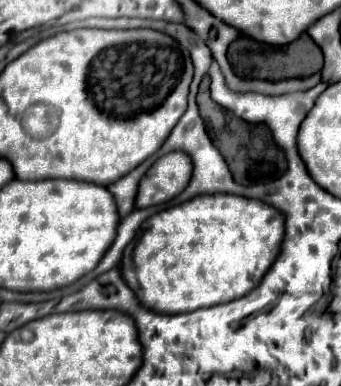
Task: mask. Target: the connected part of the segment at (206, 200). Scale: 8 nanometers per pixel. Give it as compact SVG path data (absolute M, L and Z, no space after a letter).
M232 193L198 195L146 219L132 255L122 259L120 269L140 303L158 313L188 313L234 301L256 289L274 265L282 239L292 235L284 219L262 199Z

